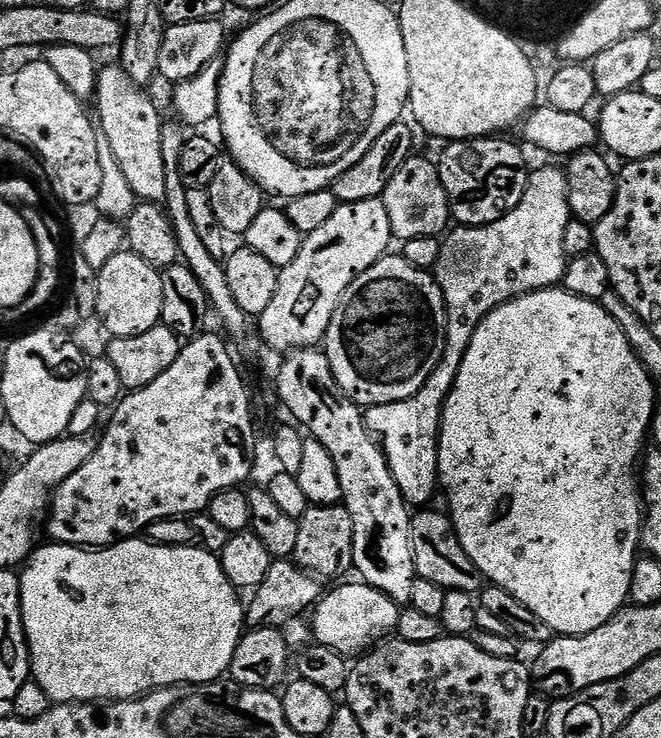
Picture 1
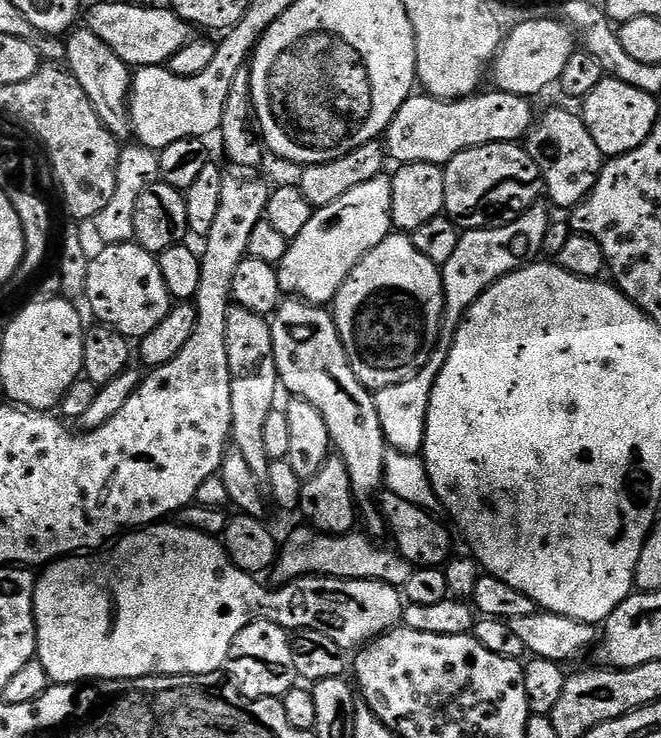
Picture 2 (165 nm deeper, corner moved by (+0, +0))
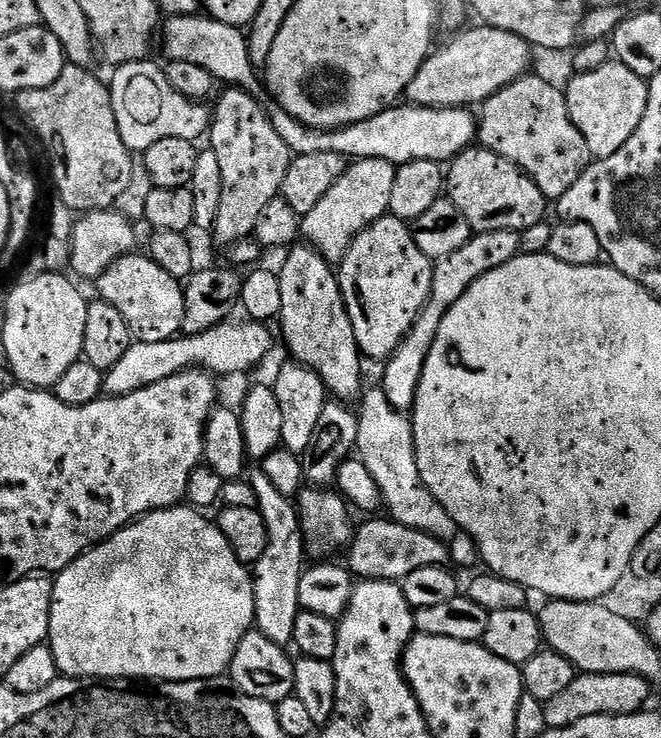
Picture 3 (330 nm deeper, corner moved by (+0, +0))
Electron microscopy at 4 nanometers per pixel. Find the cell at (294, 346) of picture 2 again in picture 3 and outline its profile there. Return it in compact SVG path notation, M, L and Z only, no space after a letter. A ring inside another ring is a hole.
M304 242L287 249L285 256L288 257L284 265L278 268L282 286L282 310L278 325L284 331L284 340L292 351L291 359L318 373L325 389L333 397L344 402L355 401L362 392L362 353L354 338L354 326L350 326L337 273L322 253Z

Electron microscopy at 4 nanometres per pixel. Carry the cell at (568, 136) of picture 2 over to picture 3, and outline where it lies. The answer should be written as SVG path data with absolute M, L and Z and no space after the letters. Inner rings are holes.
M535 74L510 82L510 86L479 105L478 140L522 169L549 202L560 200L582 178L590 163L586 138L570 118L567 95Z

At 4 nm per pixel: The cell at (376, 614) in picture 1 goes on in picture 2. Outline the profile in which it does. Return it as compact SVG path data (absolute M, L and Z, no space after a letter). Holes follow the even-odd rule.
M157 522L139 530L129 531L127 534L121 535L111 547L104 551L92 555L73 554L47 565L39 573L36 581L36 593L32 599L32 606L36 614L36 659L42 662L42 666L46 666L46 674L52 684L79 684L98 680L137 680L143 676L209 676L212 672L220 672L227 665L230 646L234 642L234 638L238 638L238 630L242 630L253 620L261 618L271 618L289 630L302 628L318 630L318 634L326 634L326 638L334 638L334 642L338 642L338 646L342 646L346 650L356 650L367 644L369 640L391 632L401 623L404 614L405 601L402 599L401 589L383 584L381 580L336 580L332 576L302 576L299 580L293 580L276 590L280 592L267 592L256 581L259 579L253 573L238 570L238 566L232 564L227 550L224 549L223 543L217 537L207 536L198 530L190 530L175 522Z

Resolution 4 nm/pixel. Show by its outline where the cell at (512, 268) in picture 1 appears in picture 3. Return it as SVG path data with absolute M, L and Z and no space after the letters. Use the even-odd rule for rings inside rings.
M494 230L493 232L478 232L472 235L470 242L462 246L450 258L435 261L432 269L432 289L426 306L418 314L414 326L406 334L406 338L398 346L393 356L389 356L384 368L384 393L390 398L390 404L399 412L407 413L416 404L418 382L422 378L422 370L426 366L426 358L430 354L430 346L434 346L434 338L438 338L438 326L442 326L442 318L482 278L482 274L490 274L490 270L498 270L498 266L506 266L515 256L521 255L520 233L510 230Z

